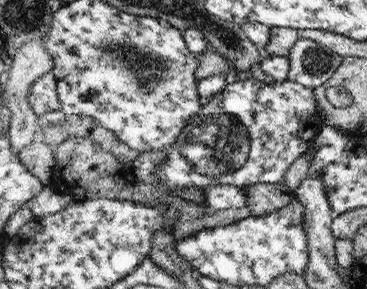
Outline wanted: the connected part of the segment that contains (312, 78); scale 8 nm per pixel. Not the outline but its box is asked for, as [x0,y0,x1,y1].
[287,39,343,89]

